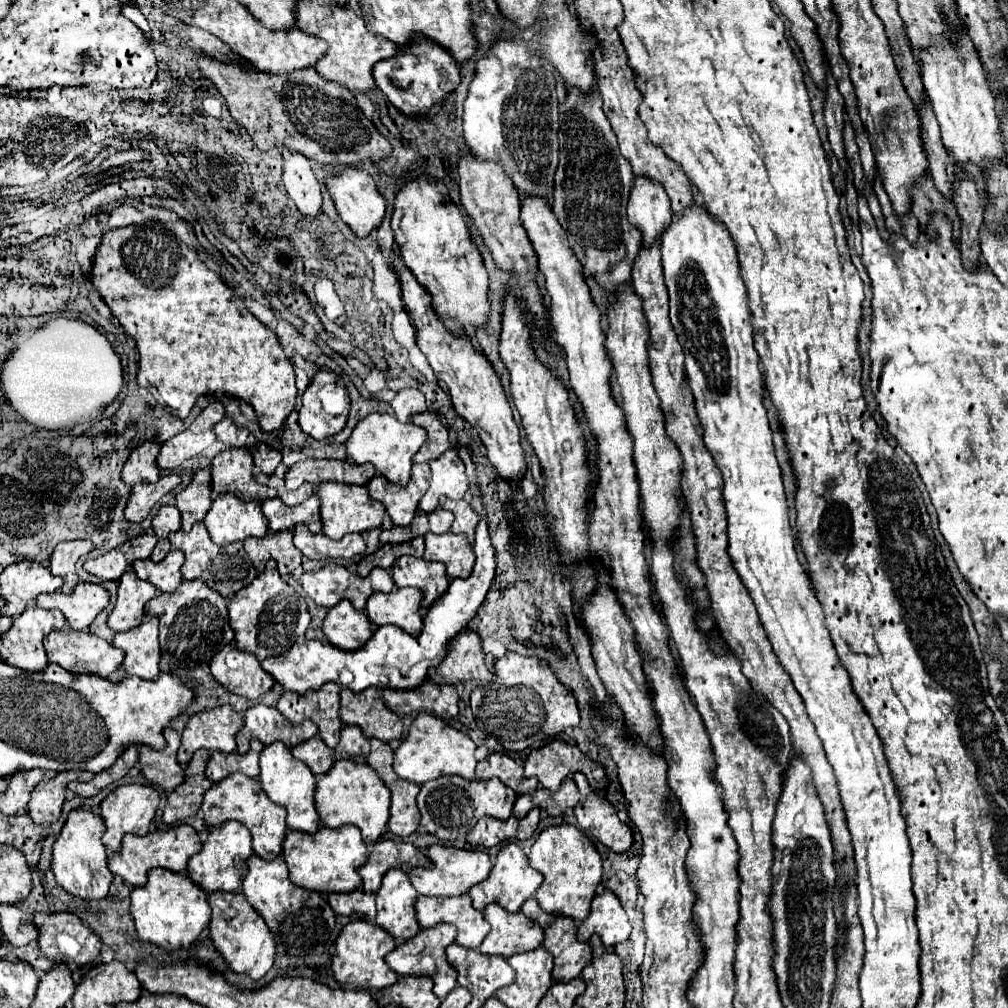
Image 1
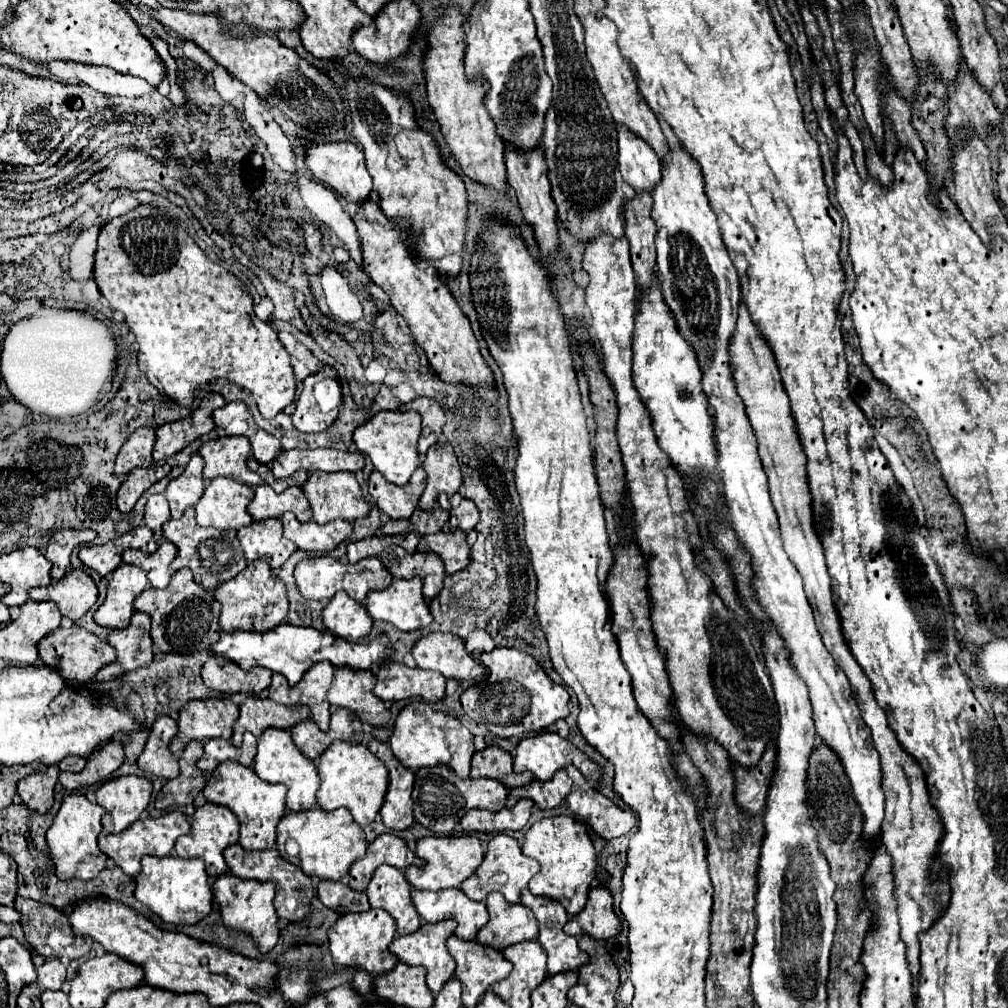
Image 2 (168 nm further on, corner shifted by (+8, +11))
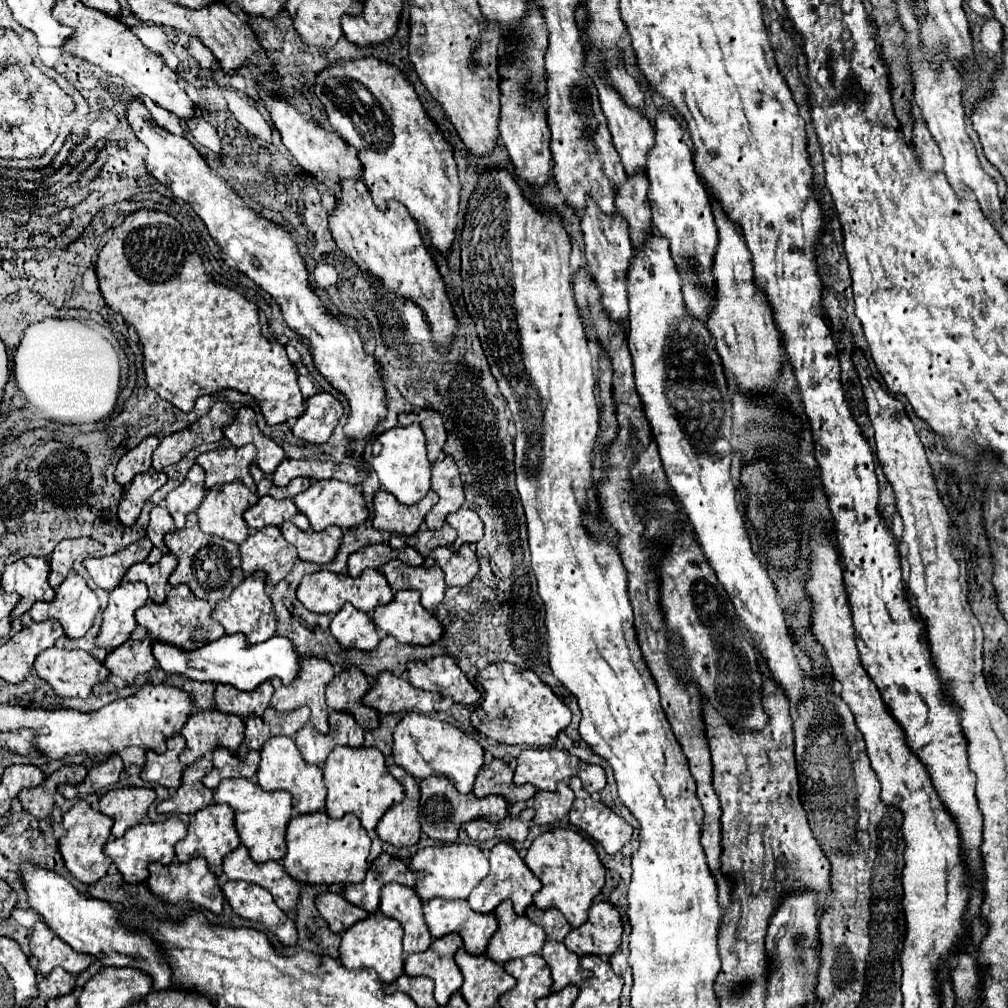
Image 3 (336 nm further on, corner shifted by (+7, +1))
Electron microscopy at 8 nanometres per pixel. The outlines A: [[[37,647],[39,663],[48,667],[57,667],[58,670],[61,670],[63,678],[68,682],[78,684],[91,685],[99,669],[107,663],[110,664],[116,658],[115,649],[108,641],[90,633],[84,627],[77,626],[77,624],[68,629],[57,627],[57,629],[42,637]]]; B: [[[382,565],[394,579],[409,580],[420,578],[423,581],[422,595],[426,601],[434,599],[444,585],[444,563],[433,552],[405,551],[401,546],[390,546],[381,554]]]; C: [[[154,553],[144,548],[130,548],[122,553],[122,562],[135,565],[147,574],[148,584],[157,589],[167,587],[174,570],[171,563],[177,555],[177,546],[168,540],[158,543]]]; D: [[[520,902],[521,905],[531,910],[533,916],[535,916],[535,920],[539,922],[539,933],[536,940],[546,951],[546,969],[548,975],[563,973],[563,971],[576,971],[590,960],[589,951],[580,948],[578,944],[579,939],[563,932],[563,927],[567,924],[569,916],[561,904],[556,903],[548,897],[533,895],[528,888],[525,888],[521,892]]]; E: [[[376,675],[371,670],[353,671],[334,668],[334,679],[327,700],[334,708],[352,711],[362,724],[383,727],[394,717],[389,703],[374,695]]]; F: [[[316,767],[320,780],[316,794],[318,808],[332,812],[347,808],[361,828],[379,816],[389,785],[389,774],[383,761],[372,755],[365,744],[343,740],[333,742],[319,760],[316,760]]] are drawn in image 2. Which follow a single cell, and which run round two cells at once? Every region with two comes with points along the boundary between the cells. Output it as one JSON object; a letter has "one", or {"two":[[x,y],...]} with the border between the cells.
{"A":"one","B":"one","C":"one","D":"one","E":"one","F":"one"}

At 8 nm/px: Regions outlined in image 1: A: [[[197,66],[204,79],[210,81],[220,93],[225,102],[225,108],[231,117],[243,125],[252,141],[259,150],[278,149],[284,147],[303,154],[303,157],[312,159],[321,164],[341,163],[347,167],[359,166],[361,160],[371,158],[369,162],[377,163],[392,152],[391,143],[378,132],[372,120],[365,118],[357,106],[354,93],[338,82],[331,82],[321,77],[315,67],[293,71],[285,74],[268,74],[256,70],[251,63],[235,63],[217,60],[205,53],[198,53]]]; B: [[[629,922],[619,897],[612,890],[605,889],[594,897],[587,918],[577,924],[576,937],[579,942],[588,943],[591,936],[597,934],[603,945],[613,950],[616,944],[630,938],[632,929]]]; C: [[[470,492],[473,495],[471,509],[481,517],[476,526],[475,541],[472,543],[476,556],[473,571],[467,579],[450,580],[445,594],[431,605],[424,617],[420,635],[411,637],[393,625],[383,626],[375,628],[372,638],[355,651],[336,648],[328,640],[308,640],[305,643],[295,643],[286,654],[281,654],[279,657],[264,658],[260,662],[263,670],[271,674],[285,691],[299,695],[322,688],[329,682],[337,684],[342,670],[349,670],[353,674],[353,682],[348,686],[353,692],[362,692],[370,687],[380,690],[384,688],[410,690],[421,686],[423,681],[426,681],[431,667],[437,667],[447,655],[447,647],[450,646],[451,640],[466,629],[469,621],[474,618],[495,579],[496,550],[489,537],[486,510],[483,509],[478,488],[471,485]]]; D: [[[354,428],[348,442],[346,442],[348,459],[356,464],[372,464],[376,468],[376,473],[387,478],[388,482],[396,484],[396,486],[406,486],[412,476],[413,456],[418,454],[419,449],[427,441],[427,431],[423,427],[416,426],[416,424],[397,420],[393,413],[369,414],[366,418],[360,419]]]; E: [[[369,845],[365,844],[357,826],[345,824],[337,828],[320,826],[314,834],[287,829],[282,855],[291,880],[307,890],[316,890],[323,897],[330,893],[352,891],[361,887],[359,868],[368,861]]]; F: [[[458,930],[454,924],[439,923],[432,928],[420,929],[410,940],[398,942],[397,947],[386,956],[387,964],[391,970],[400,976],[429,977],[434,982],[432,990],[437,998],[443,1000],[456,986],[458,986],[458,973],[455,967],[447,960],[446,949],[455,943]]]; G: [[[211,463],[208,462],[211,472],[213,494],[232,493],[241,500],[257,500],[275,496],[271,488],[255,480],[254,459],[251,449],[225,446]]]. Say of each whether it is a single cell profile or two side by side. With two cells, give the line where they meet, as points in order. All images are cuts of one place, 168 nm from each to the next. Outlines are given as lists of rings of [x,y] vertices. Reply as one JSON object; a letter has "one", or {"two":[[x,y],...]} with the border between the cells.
{"A":"one","B":"one","C":"one","D":"one","E":"one","F":"one","G":"one"}

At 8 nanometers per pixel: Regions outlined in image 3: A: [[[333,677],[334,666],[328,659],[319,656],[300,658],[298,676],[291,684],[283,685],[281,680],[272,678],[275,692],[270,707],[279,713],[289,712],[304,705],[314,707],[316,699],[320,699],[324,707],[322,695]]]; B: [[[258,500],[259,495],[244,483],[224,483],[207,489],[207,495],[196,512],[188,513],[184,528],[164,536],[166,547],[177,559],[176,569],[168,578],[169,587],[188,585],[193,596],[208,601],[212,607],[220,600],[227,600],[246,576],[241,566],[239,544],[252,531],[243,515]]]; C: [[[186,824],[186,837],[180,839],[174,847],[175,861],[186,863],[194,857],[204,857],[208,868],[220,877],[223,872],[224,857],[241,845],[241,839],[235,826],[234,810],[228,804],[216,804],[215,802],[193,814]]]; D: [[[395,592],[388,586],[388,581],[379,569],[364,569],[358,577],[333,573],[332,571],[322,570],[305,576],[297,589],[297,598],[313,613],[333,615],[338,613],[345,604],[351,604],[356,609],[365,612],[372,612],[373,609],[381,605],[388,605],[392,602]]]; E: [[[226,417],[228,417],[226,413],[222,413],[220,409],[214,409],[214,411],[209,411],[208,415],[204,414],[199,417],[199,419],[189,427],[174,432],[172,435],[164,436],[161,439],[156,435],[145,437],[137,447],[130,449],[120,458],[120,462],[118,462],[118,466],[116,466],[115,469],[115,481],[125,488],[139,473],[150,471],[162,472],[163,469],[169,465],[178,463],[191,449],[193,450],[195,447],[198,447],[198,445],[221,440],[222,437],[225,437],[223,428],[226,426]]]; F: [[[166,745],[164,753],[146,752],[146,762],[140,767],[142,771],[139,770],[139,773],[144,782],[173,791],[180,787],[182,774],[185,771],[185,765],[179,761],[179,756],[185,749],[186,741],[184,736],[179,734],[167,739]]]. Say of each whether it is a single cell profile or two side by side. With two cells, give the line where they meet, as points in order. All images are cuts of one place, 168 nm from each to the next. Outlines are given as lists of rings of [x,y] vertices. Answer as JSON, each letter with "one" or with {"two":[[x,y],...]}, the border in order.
{"A":"one","B":{"two":[[196,512],[197,524],[203,532],[222,536],[238,544]]},"C":"one","D":"one","E":{"two":[[160,439],[150,460],[152,470]]},"F":"one"}

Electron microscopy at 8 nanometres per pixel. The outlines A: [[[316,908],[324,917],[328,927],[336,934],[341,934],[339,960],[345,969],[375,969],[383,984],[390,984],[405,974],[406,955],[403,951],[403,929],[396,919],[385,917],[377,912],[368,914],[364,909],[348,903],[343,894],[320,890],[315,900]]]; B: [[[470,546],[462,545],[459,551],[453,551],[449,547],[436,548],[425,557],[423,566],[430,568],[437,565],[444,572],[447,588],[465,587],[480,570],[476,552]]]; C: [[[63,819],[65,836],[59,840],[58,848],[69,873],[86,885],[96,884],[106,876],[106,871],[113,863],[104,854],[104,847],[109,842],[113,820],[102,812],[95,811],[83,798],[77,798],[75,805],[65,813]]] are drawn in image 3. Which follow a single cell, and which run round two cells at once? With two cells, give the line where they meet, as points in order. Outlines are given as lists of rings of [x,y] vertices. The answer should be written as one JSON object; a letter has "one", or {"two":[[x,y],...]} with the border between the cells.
{"A":{"two":[[369,915],[361,920],[357,920],[341,934]]},"B":"one","C":"one"}

